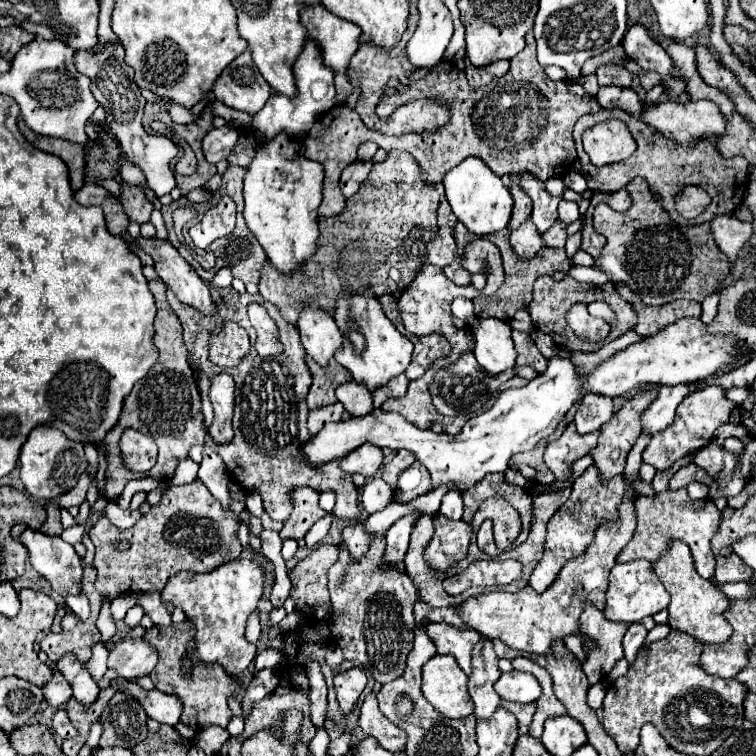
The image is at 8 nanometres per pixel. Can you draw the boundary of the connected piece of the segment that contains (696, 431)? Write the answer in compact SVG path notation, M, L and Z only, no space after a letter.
M708 386L702 388L698 392L692 392L692 396L686 396L680 402L680 408L676 408L676 418L674 422L660 434L656 434L650 444L644 450L644 460L648 464L652 464L656 470L664 470L668 466L672 466L674 462L678 462L680 458L692 454L694 450L700 450L704 446L708 446L708 442L712 440L716 428L720 428L722 424L728 422L730 412L736 408L736 404L728 402L724 396L722 386Z

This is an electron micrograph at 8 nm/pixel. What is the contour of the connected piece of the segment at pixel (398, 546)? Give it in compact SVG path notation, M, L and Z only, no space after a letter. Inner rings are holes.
M408 514L402 520L398 520L396 524L392 524L392 528L386 532L386 550L384 550L384 566L382 570L388 570L392 566L398 566L398 562L404 560L406 550L408 550L408 542L410 542L410 532L412 526L416 522L420 514Z

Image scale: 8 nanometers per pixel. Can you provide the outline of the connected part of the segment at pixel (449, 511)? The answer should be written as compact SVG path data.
M458 490L448 492L442 498L442 506L440 506L440 514L444 514L450 520L460 520L464 512L464 502L462 502L462 494Z

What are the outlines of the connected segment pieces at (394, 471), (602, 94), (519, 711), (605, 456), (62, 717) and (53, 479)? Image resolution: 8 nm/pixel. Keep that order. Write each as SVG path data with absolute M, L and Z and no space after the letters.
M398 450L396 456L394 456L394 458L392 458L384 468L382 468L380 478L382 478L384 482L394 480L394 478L400 476L408 466L412 466L414 460L416 460L416 456L414 456L412 452L408 452L408 450Z
M608 86L608 88L600 88L598 94L598 104L602 108L622 108L626 112L630 112L632 116L638 116L640 118L640 112L642 112L642 104L640 104L640 98L634 90L630 88L616 88L616 86Z
M506 700L502 702L502 708L508 708L508 712L512 712L518 718L518 726L522 732L528 730L528 724L532 722L532 714L536 704L508 704Z
M650 388L650 390L640 390L636 396L632 396L630 400L624 402L624 406L612 416L612 420L608 424L604 424L604 428L600 428L600 438L598 438L598 444L596 448L590 452L592 458L594 458L594 464L598 466L600 470L600 476L604 480L616 476L616 474L622 474L624 472L624 464L626 464L626 456L630 452L630 448L636 444L638 436L640 436L640 414L648 408L648 404L654 400L656 396L656 388Z
M58 708L58 710L56 710L52 722L54 722L54 732L56 732L56 736L60 736L62 740L76 736L76 728L72 726L72 722L70 722L70 718L68 718L68 712L66 712L64 708Z
M40 426L32 430L20 450L20 480L28 494L38 502L50 502L72 490L78 478L86 472L88 462L84 458L84 446L68 440L60 430L52 426Z

